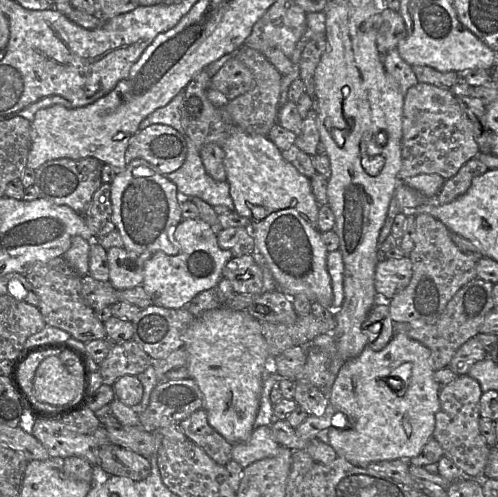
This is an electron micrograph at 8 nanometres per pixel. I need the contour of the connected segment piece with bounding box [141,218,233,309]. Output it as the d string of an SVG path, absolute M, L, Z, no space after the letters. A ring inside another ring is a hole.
M182 219L173 231L179 247L177 255L169 256L155 252L144 262L142 287L150 296L153 305L181 309L201 292L215 287L222 270L233 257L229 250L219 247L217 231L200 219Z

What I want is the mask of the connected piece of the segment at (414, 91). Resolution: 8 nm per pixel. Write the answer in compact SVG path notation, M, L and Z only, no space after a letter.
M420 82L408 89L403 104L402 166L398 184L420 174L438 174L448 180L479 153L472 125L450 89Z

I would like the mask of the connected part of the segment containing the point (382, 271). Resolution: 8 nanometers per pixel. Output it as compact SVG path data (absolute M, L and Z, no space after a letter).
M408 256L401 259L387 258L378 262L375 269L377 294L391 300L408 286L412 274L412 262Z

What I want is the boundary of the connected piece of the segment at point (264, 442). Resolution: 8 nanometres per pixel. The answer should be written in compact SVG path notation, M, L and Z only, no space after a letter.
M259 426L246 442L233 445L232 460L245 468L256 461L276 456L280 447L272 437L270 426Z

